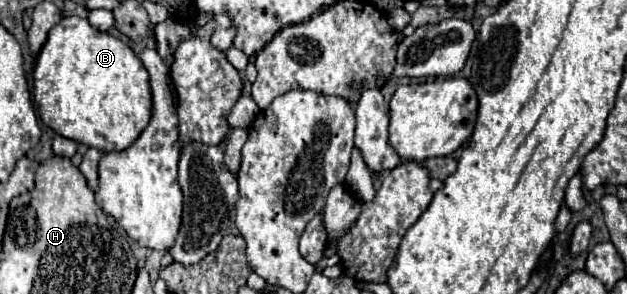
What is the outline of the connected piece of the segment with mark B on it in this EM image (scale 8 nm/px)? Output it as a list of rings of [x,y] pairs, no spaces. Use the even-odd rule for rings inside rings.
[[[64,17],[48,35],[48,41],[46,45],[42,47],[40,55],[36,57],[36,65],[34,65],[34,99],[36,103],[40,105],[40,117],[44,121],[44,125],[52,127],[58,135],[66,137],[66,139],[72,139],[76,143],[84,143],[88,147],[94,147],[94,149],[100,149],[100,151],[122,151],[126,147],[130,147],[138,135],[144,131],[144,127],[148,125],[150,117],[152,117],[152,91],[150,91],[150,79],[148,79],[148,71],[146,67],[142,65],[142,61],[138,59],[138,55],[120,39],[112,37],[110,33],[104,33],[104,31],[98,31],[90,25],[88,19],[84,17]]]

